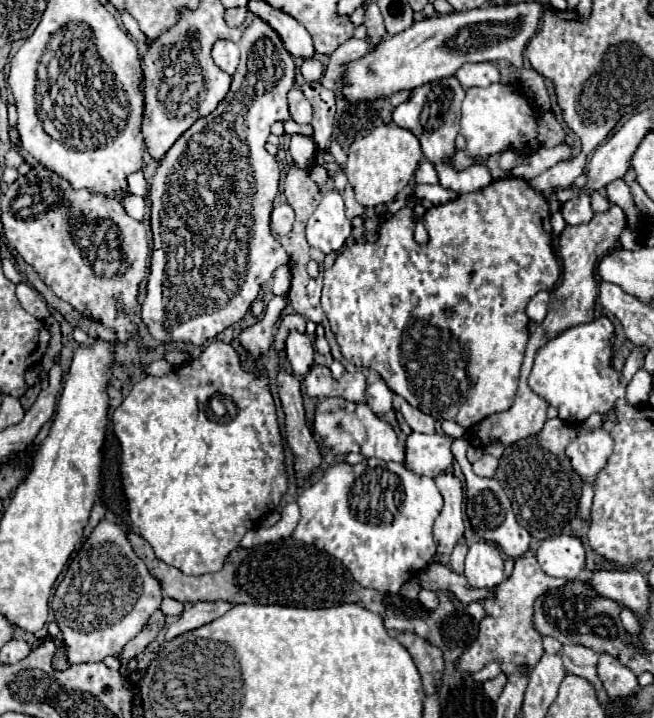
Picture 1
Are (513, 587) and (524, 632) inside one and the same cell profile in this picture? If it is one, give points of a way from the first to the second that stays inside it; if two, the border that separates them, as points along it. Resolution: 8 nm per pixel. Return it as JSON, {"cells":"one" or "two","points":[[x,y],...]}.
{"cells":"one","points":[[525,626]]}

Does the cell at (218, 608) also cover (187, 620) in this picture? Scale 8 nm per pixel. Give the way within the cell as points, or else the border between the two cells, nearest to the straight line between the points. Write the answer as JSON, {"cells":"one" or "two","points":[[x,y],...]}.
{"cells":"one","points":[[202,614]]}

